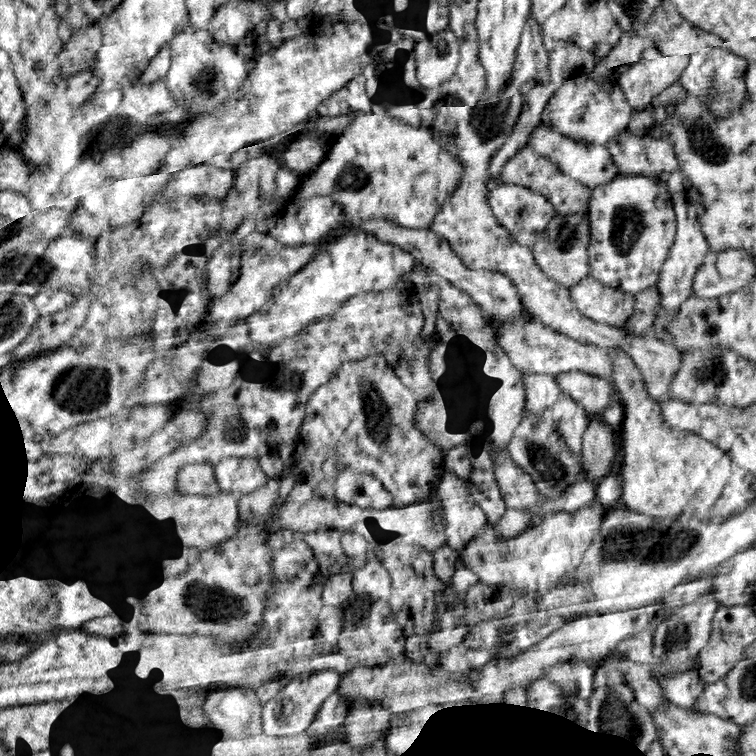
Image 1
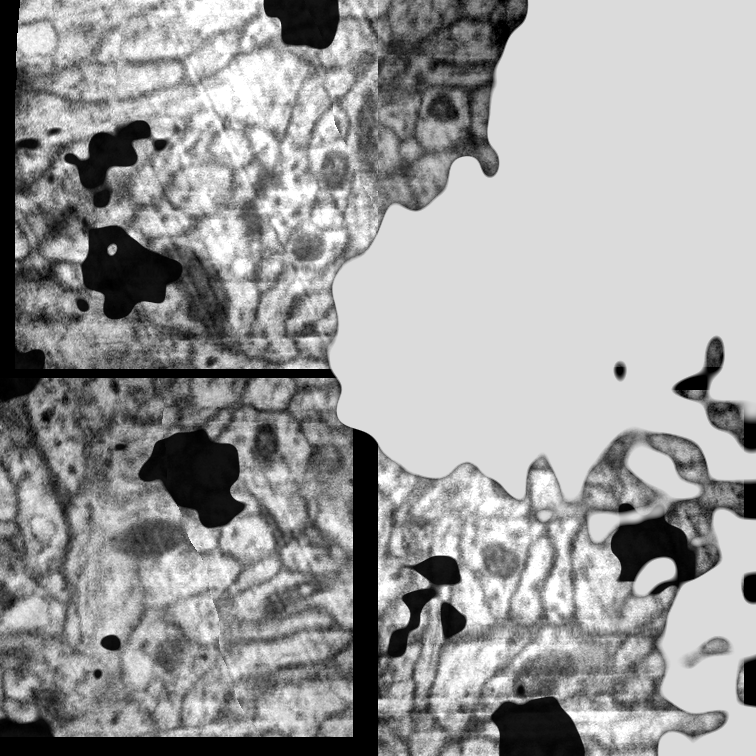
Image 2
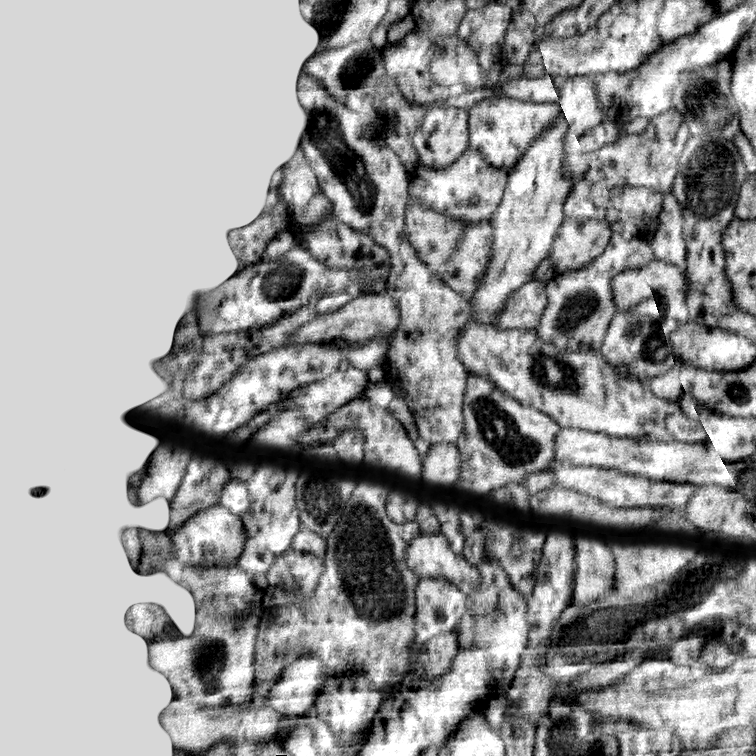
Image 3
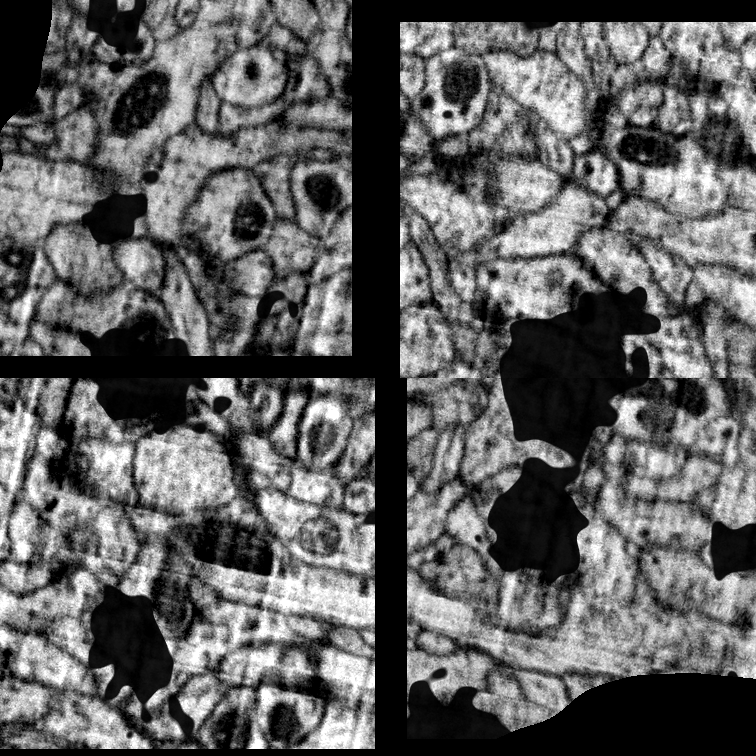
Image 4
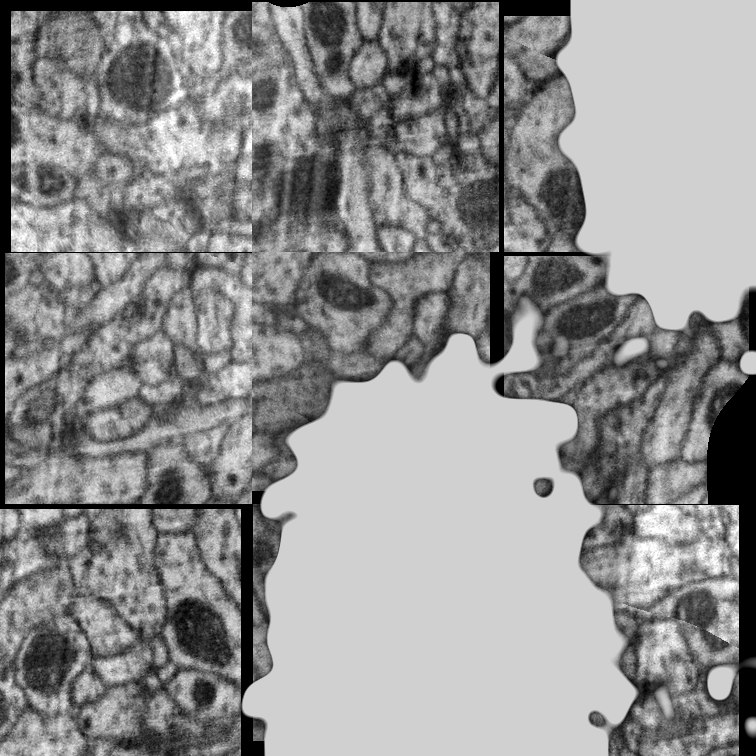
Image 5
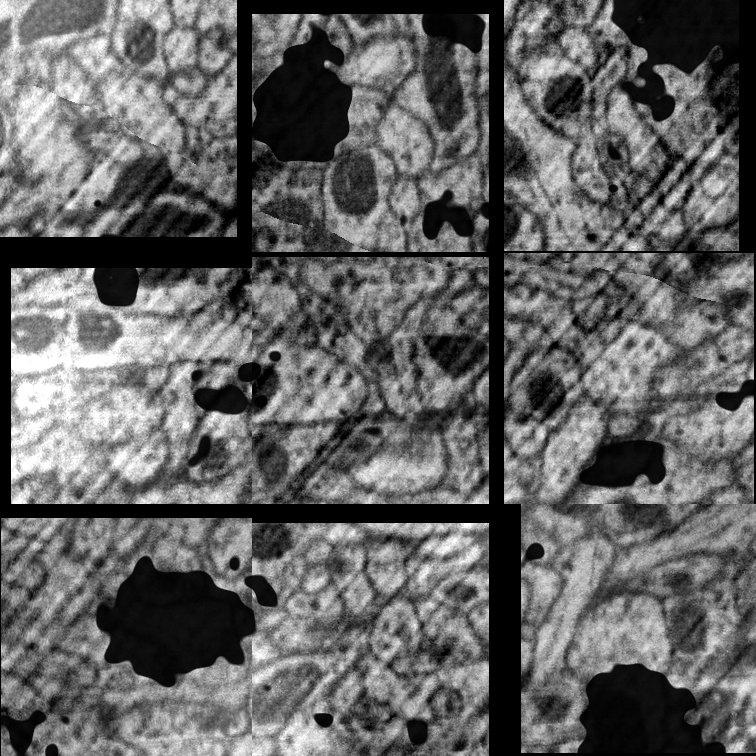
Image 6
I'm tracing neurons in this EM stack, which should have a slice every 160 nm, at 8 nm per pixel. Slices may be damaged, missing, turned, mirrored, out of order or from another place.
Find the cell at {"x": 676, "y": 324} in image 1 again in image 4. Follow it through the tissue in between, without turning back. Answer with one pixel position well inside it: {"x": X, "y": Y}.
{"x": 80, "y": 255}

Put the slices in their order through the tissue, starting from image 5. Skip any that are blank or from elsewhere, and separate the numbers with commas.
5, 6, 4, 1, 2, 3

